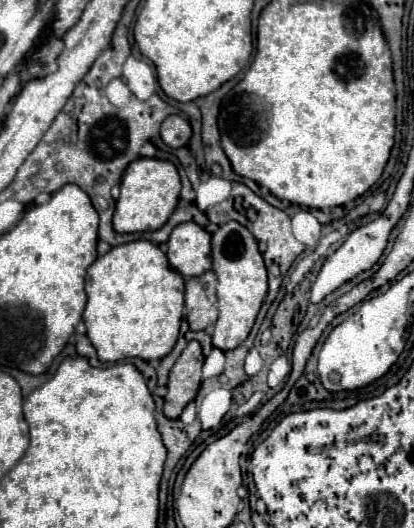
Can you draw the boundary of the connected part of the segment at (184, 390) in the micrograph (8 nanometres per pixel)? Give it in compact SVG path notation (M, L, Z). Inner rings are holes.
M191 340L175 366L171 368L169 382L167 382L167 396L163 412L167 418L179 418L183 408L195 400L199 386L201 386L201 366L203 366L203 352L197 340Z

